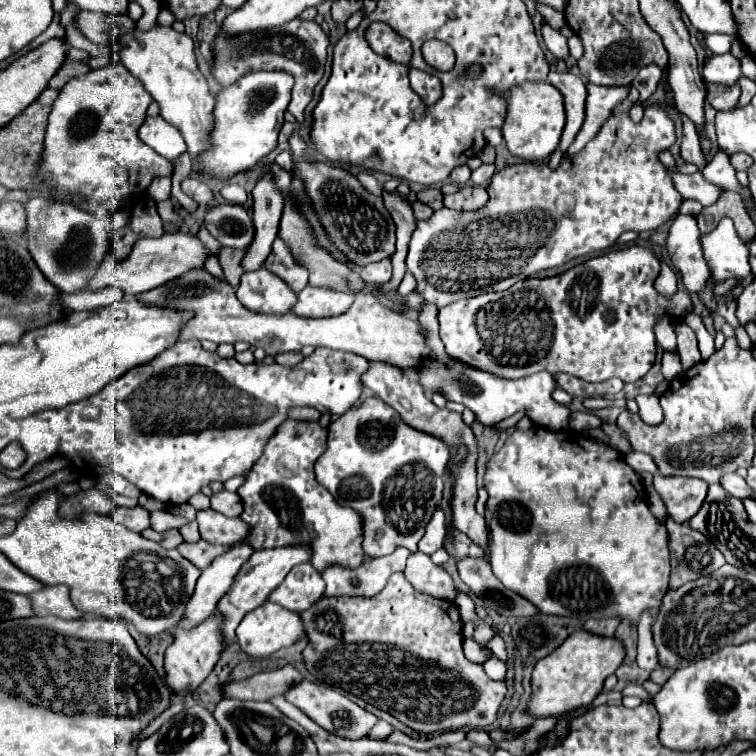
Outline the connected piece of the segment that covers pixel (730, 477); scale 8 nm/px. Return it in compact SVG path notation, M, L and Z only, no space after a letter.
M736 472L722 474L720 484L722 484L722 488L724 488L728 494L732 494L734 498L746 498L746 496L750 496L750 486L748 486L746 480L744 480L742 476L738 476Z

